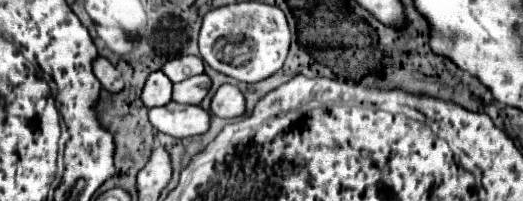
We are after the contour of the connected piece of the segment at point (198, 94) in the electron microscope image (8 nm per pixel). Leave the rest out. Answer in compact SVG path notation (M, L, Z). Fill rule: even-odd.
M206 74L192 76L188 80L182 80L182 82L174 84L172 100L178 102L178 104L200 104L206 98L210 86L212 86L212 82Z

